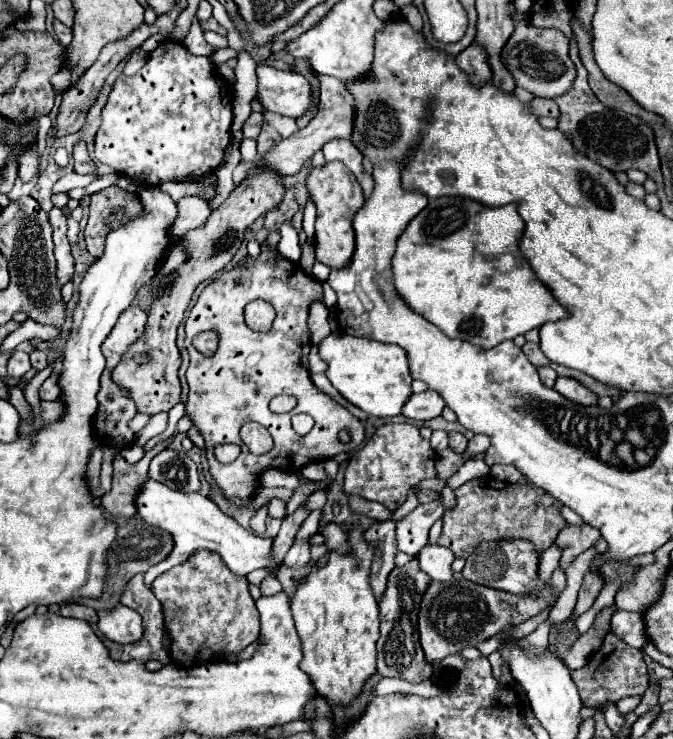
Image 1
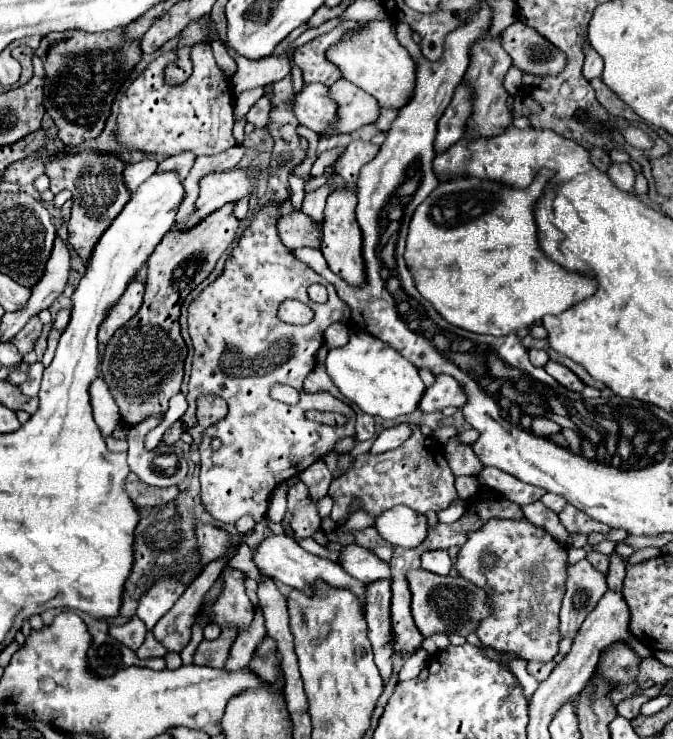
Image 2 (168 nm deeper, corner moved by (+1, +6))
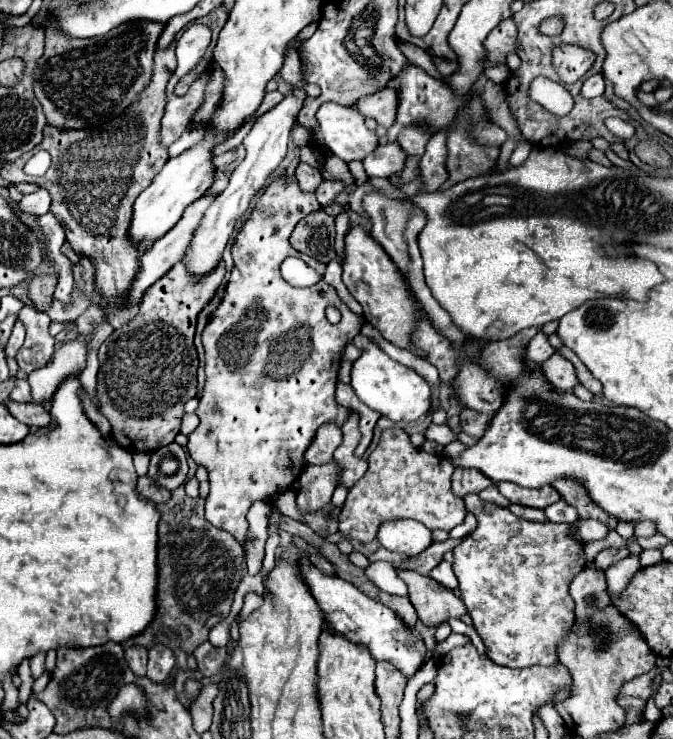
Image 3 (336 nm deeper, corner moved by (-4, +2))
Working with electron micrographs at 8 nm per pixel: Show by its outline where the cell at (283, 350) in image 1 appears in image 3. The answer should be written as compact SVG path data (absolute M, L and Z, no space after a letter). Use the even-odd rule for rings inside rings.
M282 176L270 182L234 240L234 268L230 272L230 282L222 302L212 312L212 318L202 332L202 344L206 350L206 384L196 408L200 426L188 436L188 452L196 464L208 468L210 494L206 498L206 520L216 528L230 532L242 546L250 542L246 520L250 506L258 500L268 502L288 490L306 468L304 454L318 428L330 422L342 428L350 416L350 410L336 402L334 388L338 382L340 352L346 342L360 334L364 318L354 314L324 280L310 288L294 288L280 274L280 264L288 256L302 258L316 272L326 270L326 264L306 258L306 254L298 254L288 242L296 222L318 208L316 194L302 192L294 178L286 182ZM328 306L340 310L340 324L330 324L326 320L324 310Z

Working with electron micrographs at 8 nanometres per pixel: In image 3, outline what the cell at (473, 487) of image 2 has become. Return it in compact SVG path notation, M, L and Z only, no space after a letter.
M466 494L464 496L464 502L466 502L466 508L470 512L474 512L476 520L478 520L478 526L476 530L466 536L456 548L454 548L454 574L458 578L458 590L460 590L460 598L462 602L466 604L470 616L472 616L472 622L474 622L474 628L476 632L480 634L480 638L484 640L484 646L486 646L486 654L492 662L496 664L502 664L502 666L508 666L508 668L528 668L528 666L534 666L534 664L542 664L542 666L554 666L558 662L558 646L560 642L566 638L566 634L570 632L570 626L574 624L574 602L568 594L568 582L570 578L574 578L574 574L578 574L578 570L582 570L582 566L586 566L586 558L584 558L584 550L582 550L582 544L578 544L572 536L570 536L570 524L552 524L552 522L546 522L546 524L536 524L536 522L528 522L528 520L522 520L518 516L514 516L508 508L500 508L500 506L494 506L494 504L484 504L478 494Z

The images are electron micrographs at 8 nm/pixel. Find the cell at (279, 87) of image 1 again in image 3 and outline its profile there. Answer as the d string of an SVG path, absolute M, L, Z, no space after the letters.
M324 102L316 112L316 120L324 144L344 162L362 160L378 146L376 134L364 126L364 118L354 106Z

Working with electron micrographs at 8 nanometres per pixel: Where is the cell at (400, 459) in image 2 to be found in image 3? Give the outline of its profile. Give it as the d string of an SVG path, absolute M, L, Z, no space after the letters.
M388 428L384 430L376 450L368 456L368 472L348 490L348 498L342 506L342 512L338 516L338 530L344 538L370 542L376 538L378 526L386 520L394 518L414 518L418 522L424 522L428 530L452 530L458 526L466 516L466 506L462 498L456 498L450 488L450 476L455 467L449 458L438 458L436 454L428 454L422 448L412 446L410 436L402 428Z

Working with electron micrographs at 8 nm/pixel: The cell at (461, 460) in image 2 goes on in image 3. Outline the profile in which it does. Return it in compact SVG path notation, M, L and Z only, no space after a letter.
M456 468L452 474L452 490L456 496L466 496L470 492L478 494L480 490L492 486L492 480L486 478L480 470L476 468Z

